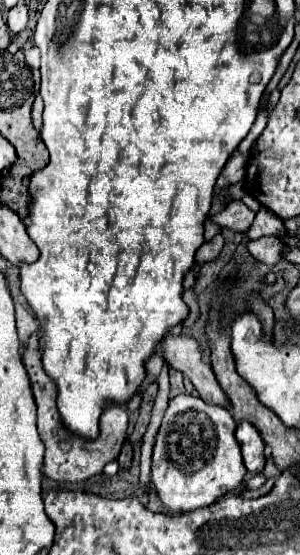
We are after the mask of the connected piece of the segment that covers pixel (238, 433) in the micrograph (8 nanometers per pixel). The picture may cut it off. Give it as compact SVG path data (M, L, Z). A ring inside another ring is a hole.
M239 422L237 430L235 430L235 438L241 446L243 452L243 462L245 468L253 474L261 472L265 466L265 456L263 456L263 440L257 432L255 426L251 426L251 422Z

